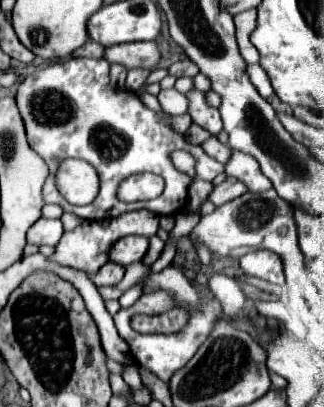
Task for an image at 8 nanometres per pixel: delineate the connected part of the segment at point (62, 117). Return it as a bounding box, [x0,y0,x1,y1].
[18,57,224,221]

